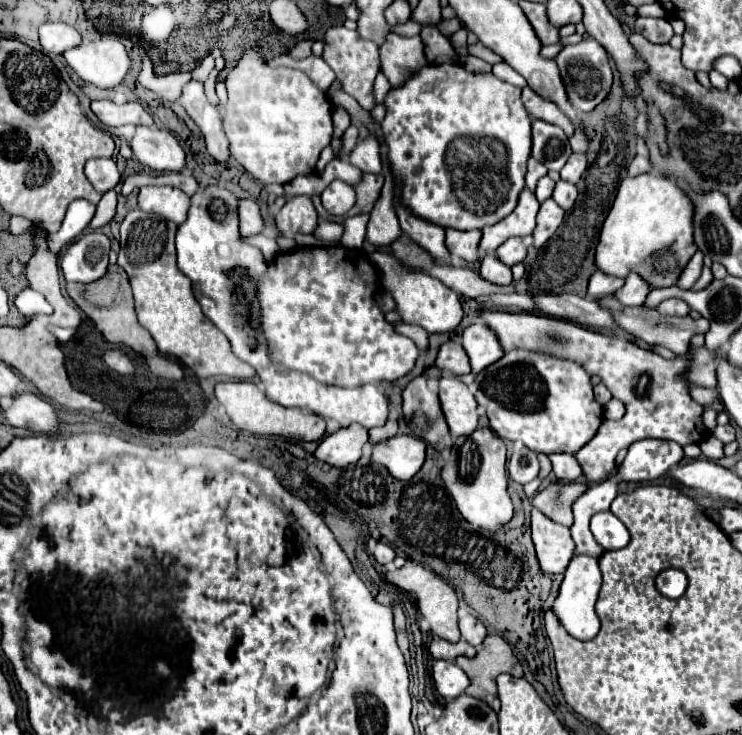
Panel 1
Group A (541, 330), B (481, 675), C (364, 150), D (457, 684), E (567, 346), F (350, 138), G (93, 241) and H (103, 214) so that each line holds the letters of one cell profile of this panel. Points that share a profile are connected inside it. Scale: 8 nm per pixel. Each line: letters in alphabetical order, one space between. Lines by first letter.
A E
B
C
D
F
G
H

